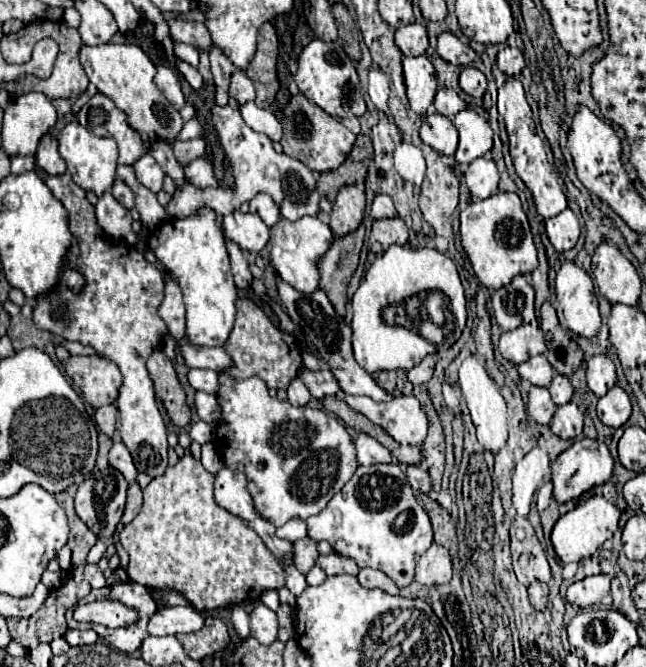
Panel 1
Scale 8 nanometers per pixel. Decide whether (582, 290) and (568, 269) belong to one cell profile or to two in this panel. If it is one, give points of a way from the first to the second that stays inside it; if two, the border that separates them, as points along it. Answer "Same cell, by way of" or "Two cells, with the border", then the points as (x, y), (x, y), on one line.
Same cell, by way of (582, 289)

